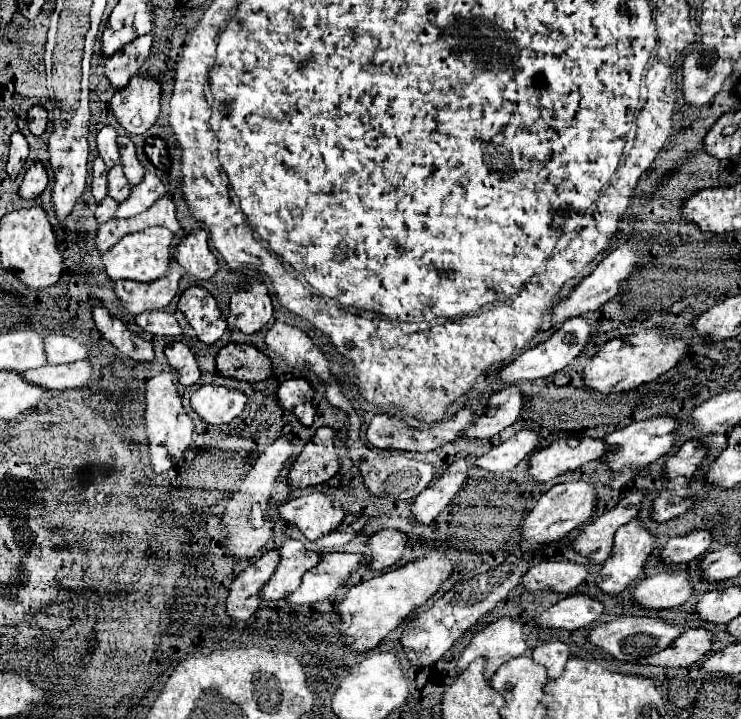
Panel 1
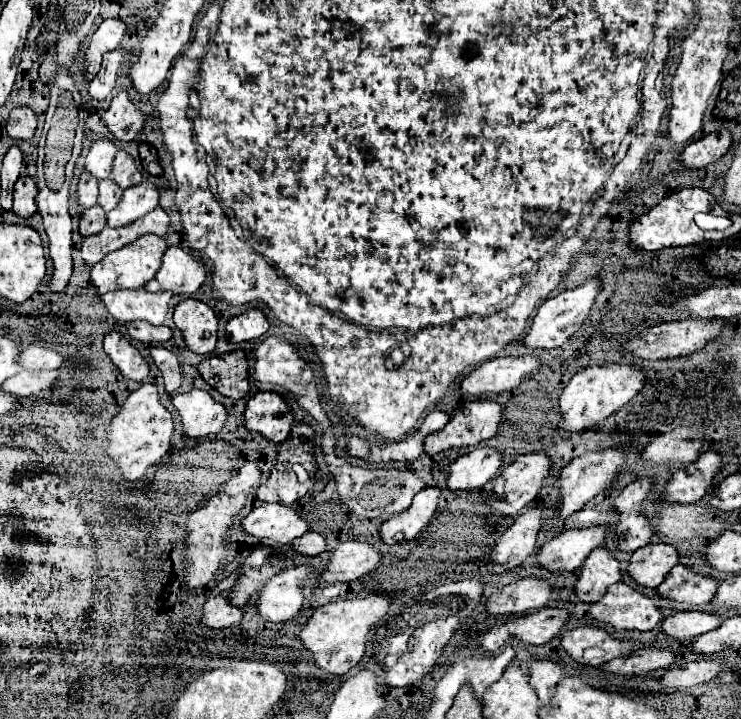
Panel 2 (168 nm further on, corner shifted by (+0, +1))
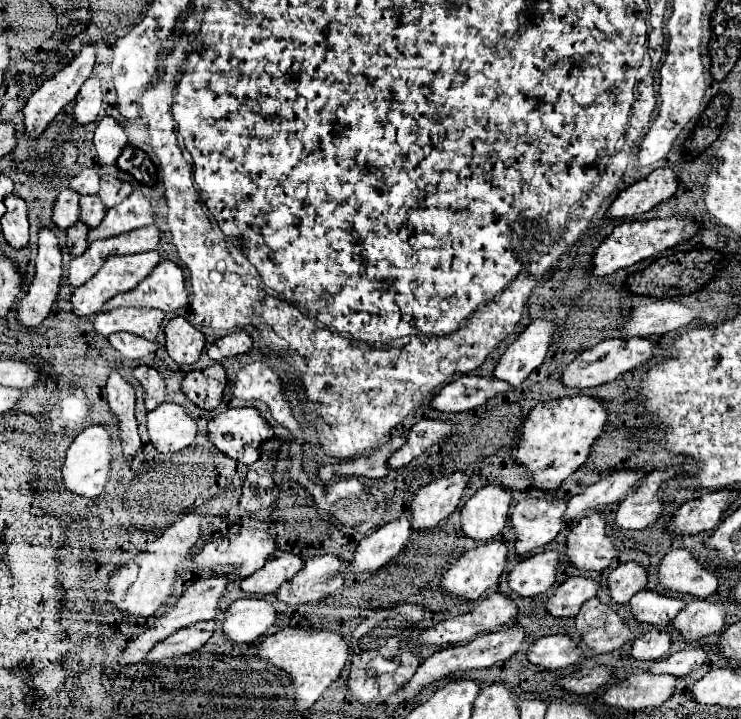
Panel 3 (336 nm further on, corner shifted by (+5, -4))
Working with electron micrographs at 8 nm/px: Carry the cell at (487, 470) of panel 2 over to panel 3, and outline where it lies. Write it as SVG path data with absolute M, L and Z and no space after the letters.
M452 472L420 488L410 502L412 530L432 530L444 524L444 520L458 508L458 502L466 492L466 484L466 474Z

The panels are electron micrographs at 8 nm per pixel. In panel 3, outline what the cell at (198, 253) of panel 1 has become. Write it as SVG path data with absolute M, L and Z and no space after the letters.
M162 260L134 290L118 294L106 302L100 312L112 312L116 308L158 308L162 312L174 312L188 302L184 274L180 266L170 260Z

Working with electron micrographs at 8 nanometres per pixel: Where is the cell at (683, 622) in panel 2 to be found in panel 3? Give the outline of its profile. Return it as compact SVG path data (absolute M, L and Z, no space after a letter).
M654 630L648 634L642 634L640 638L636 638L632 642L632 650L630 656L636 660L660 660L668 654L672 642L670 642L670 634L666 634L664 630Z

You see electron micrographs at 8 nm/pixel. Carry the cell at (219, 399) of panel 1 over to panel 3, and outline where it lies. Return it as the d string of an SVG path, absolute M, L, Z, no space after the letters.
M160 404L148 412L150 444L162 452L180 452L196 440L196 422L178 404Z

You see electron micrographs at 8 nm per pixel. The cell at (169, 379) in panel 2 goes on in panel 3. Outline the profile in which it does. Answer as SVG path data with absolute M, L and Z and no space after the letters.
M138 366L134 370L134 378L144 388L144 406L146 406L148 412L164 402L166 388L164 388L164 378L160 376L158 370L146 368L146 366Z

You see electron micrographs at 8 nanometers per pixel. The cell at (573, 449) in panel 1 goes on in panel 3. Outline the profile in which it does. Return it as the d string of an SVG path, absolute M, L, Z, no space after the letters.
M500 484L478 490L460 510L460 532L472 540L490 540L502 532L508 520L512 492Z

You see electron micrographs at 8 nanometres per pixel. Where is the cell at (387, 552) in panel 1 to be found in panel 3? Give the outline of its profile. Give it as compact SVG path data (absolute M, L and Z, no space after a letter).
M324 554L308 558L304 560L302 570L294 578L290 578L290 582L284 582L276 590L276 600L288 606L298 606L326 598L344 584L342 576L334 576L342 570L344 562L340 562L336 556Z

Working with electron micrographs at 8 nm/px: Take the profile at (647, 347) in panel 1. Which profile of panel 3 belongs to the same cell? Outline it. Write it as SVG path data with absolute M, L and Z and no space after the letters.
M566 396L536 404L520 428L512 458L524 466L526 474L534 480L536 490L556 494L562 488L562 482L586 462L590 446L602 432L606 418L608 412L604 402L592 396Z

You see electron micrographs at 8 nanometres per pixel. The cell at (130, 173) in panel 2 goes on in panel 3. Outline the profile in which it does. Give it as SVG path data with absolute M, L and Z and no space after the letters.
M104 176L100 182L98 196L106 208L112 208L112 206L120 204L122 200L126 200L130 196L130 192L132 192L132 186L128 182L122 182L112 176Z

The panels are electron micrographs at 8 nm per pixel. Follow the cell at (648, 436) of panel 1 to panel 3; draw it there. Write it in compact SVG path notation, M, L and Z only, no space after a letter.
M538 496L520 500L510 514L516 556L524 556L534 548L550 544L562 528L564 512L566 500L550 500Z

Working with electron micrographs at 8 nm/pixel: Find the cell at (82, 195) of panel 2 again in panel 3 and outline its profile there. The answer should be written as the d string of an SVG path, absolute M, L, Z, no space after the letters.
M66 188L58 194L58 198L54 202L54 210L52 210L52 222L60 230L66 230L78 222L78 216L80 216L78 200L80 200L80 196L70 188Z

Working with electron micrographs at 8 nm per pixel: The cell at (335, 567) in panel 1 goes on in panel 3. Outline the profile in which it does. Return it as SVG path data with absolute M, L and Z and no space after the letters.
M240 598L228 606L224 612L220 632L234 644L254 642L264 634L278 616L274 614L274 608L266 600L258 598Z

